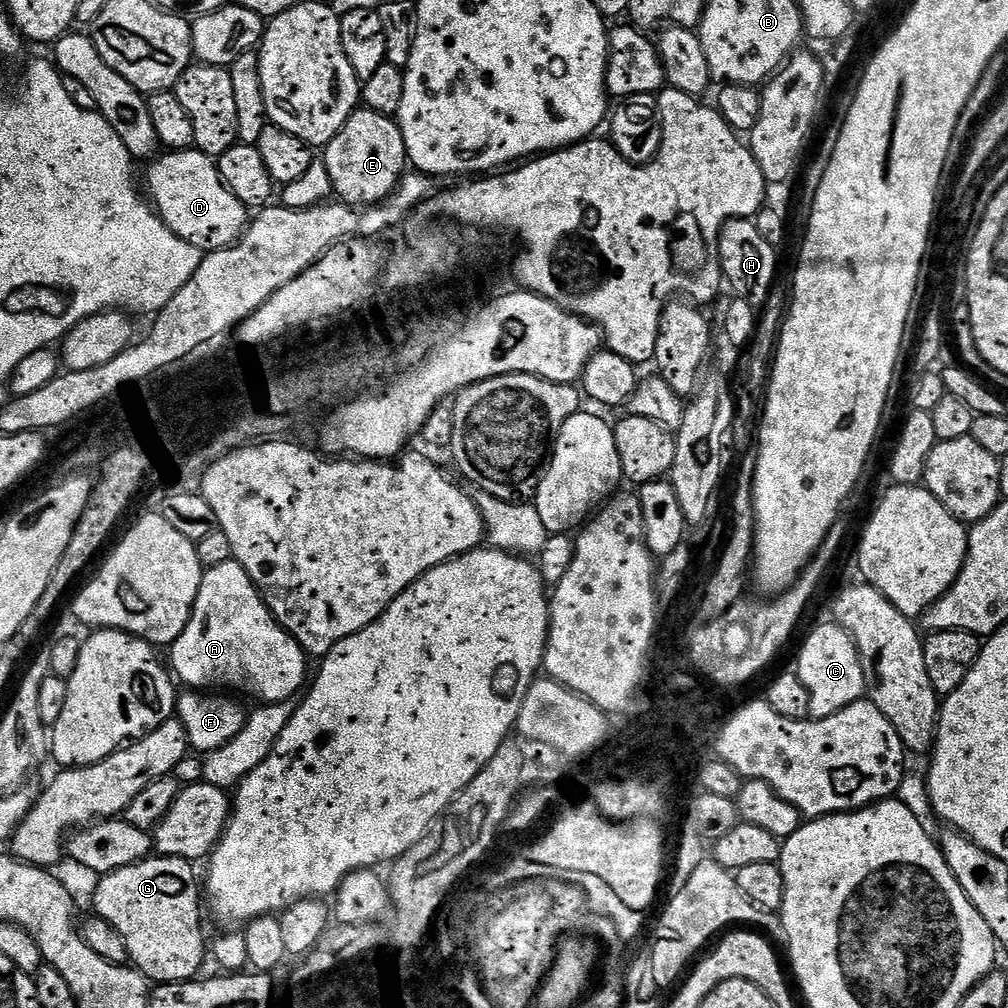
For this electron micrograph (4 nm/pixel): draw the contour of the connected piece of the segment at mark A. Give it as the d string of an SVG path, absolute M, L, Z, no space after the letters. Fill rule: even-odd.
M233 559L205 571L190 622L170 652L170 668L181 685L192 690L241 688L265 704L292 700L310 663L304 647L272 617L246 570Z

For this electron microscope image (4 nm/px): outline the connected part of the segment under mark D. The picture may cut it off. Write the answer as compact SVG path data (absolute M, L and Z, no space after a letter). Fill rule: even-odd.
M168 150L157 155L147 168L147 195L166 226L174 230L178 238L190 242L201 253L216 254L216 251L233 247L244 235L250 224L250 210L224 185L213 157L195 150Z

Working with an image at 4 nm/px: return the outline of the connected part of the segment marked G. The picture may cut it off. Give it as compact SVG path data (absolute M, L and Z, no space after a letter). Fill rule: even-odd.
M157 855L99 877L95 915L122 934L129 961L157 985L183 984L201 975L204 952L206 956L204 928L200 925L202 884L196 881L192 868L187 860Z

